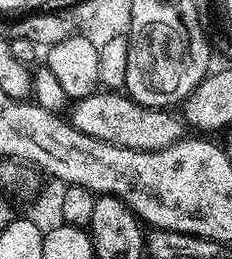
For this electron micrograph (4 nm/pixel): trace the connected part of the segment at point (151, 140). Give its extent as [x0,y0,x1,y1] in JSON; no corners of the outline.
[68,91,184,153]

